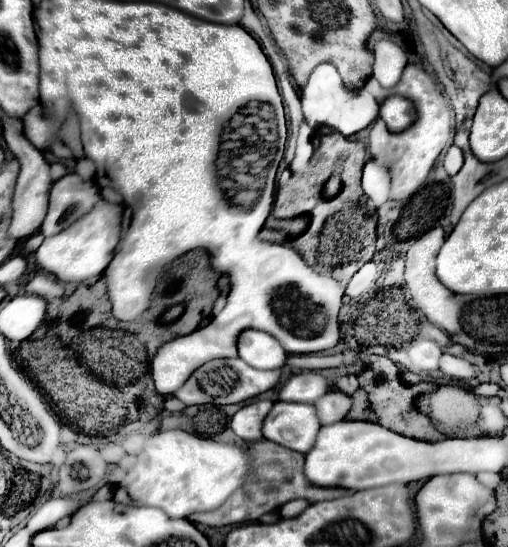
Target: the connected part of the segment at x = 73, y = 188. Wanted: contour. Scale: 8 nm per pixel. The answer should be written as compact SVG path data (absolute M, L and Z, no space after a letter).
M70 173L54 183L50 193L50 211L42 223L40 233L50 237L66 227L70 227L76 219L86 215L96 201L100 201L100 187L92 181L84 181L80 175Z

